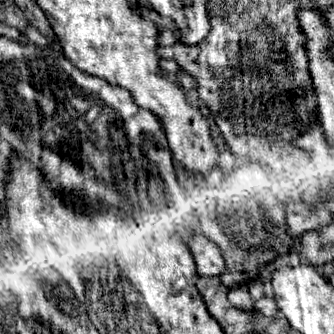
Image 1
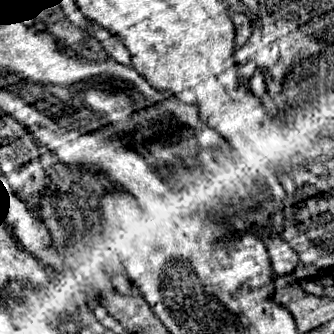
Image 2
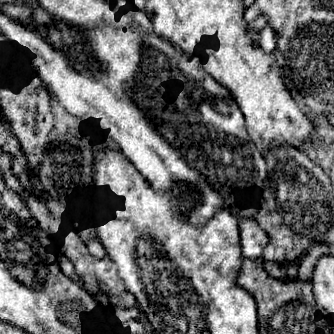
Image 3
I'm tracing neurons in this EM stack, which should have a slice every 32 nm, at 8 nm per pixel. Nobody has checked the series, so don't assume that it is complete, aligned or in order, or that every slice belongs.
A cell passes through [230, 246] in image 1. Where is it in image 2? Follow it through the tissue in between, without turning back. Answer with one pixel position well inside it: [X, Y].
[323, 228]

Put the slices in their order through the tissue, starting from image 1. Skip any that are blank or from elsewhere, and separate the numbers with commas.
1, 2, 3

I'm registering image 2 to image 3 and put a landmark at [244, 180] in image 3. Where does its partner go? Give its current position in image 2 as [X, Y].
[268, 209]

